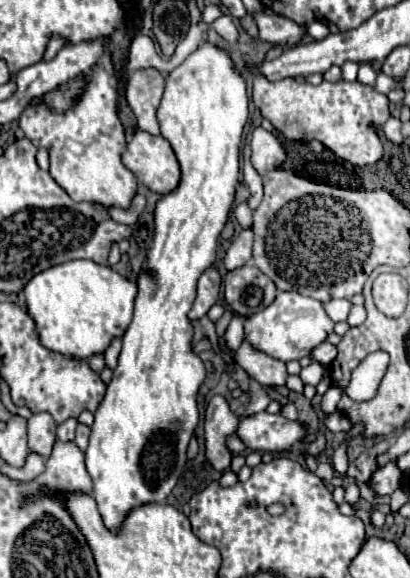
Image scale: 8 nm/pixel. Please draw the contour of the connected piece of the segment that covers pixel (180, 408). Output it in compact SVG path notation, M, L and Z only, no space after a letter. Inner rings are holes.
M205 42L169 74L157 118L161 124L161 136L169 140L181 166L181 180L177 188L163 194L155 206L153 240L147 250L145 266L137 278L139 292L135 298L133 320L123 334L123 348L113 378L107 384L107 392L93 412L95 422L85 452L87 472L93 478L91 494L105 526L113 532L119 530L129 510L149 502L165 502L187 462L187 444L199 424L197 394L205 380L203 360L193 352L193 326L187 314L195 300L199 276L215 264L219 234L227 222L237 188L239 148L247 116L249 100L245 82L241 74L233 70L231 58L217 46Z

